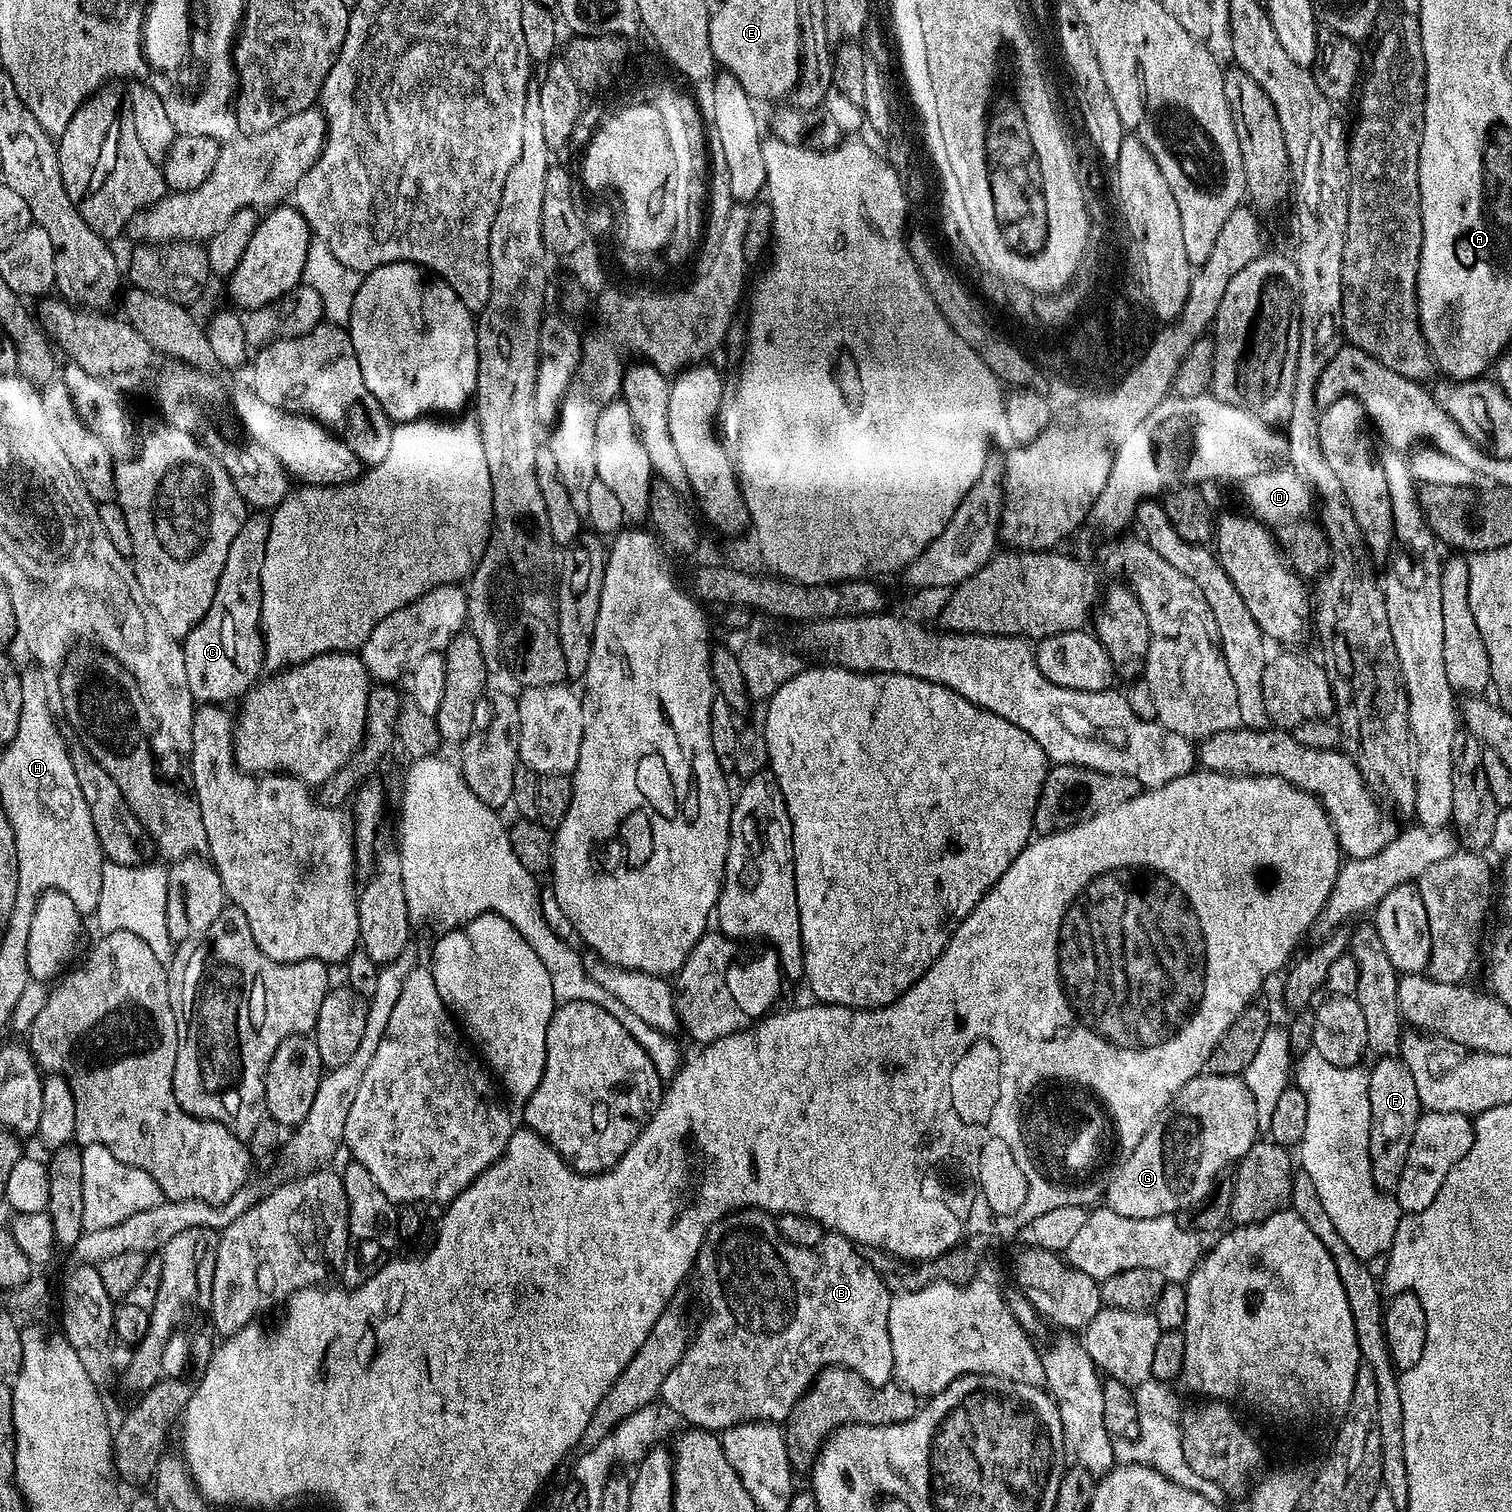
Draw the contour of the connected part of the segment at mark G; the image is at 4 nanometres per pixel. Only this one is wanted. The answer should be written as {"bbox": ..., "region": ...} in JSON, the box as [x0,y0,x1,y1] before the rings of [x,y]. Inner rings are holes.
{"bbox":[1106,1074,1258,1219],"region":[[[1201,1074],[1196,1076],[1187,1086],[1176,1095],[1175,1100],[1172,1101],[1170,1107],[1161,1115],[1160,1119],[1155,1120],[1146,1130],[1146,1134],[1142,1138],[1142,1142],[1138,1142],[1138,1146],[1133,1152],[1125,1158],[1122,1163],[1115,1169],[1114,1175],[1107,1181],[1108,1184],[1108,1200],[1106,1200],[1106,1207],[1114,1210],[1114,1214],[1120,1214],[1125,1218],[1130,1219],[1146,1219],[1158,1218],[1162,1215],[1171,1216],[1179,1214],[1183,1208],[1188,1208],[1191,1204],[1193,1206],[1199,1205],[1201,1202],[1209,1199],[1210,1193],[1217,1182],[1218,1177],[1225,1170],[1223,1168],[1231,1169],[1233,1165],[1243,1158],[1250,1150],[1250,1146],[1255,1144],[1258,1139],[1258,1125],[1256,1123],[1256,1107],[1254,1106],[1254,1098],[1250,1094],[1250,1090],[1244,1085],[1243,1079],[1240,1076],[1213,1076],[1211,1074]]]}

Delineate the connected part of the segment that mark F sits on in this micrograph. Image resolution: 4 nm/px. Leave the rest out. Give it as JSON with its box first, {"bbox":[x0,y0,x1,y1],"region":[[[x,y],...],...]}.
{"bbox":[1368,1058,1422,1193],"region":[[[1380,1058],[1368,1072],[1368,1093],[1370,1094],[1370,1166],[1376,1164],[1373,1182],[1383,1193],[1395,1193],[1392,1184],[1398,1186],[1402,1170],[1406,1167],[1406,1154],[1410,1142],[1414,1142],[1414,1126],[1418,1126],[1422,1107],[1418,1098],[1414,1078],[1400,1058]]]}

